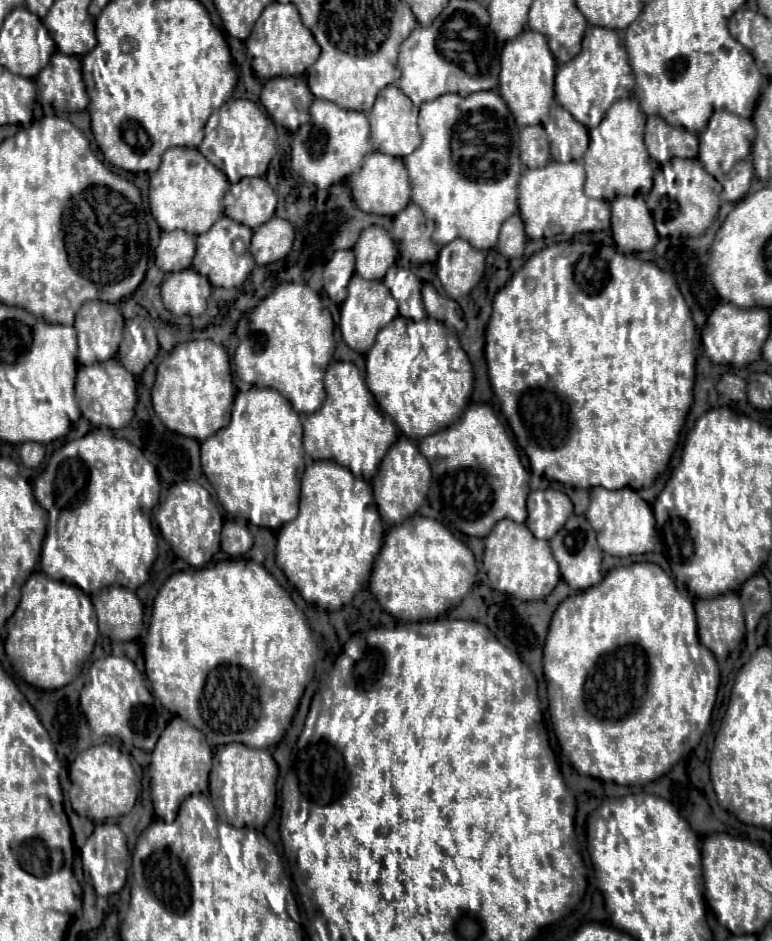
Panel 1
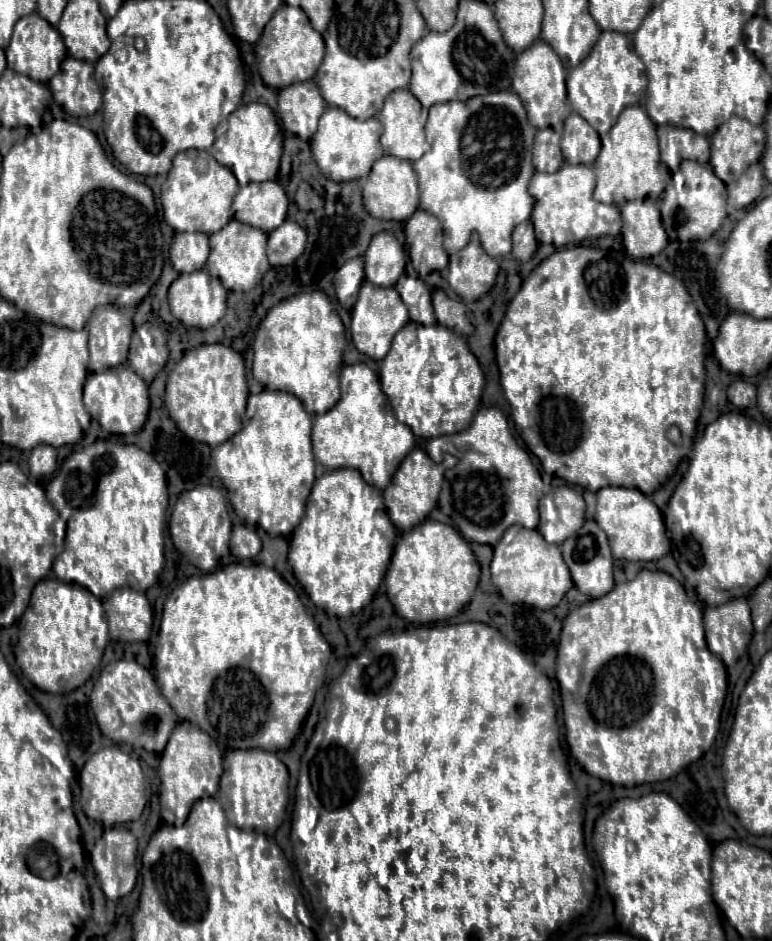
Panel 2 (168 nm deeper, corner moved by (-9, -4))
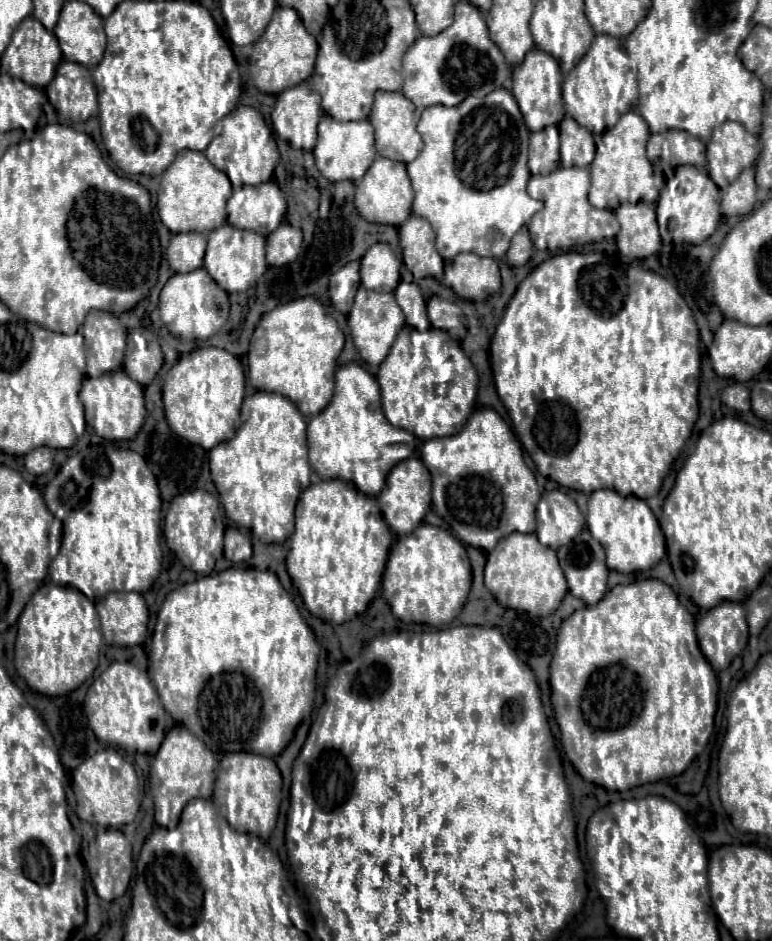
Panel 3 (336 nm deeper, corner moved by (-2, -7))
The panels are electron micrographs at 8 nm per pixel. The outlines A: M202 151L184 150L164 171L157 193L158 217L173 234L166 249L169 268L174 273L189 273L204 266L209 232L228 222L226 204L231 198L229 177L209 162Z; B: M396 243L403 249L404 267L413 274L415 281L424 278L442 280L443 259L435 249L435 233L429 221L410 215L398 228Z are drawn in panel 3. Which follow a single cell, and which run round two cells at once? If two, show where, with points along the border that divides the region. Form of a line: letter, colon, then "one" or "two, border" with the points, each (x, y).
A: two, border (173, 234), (195, 231), (206, 235)
B: one

